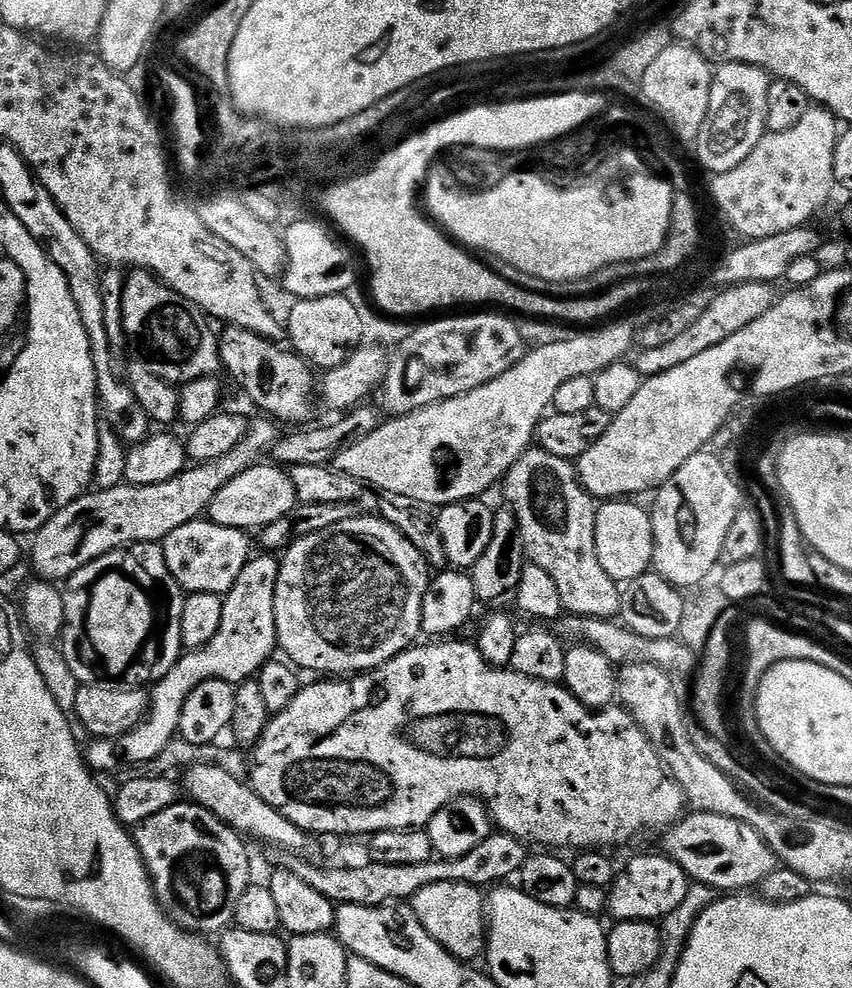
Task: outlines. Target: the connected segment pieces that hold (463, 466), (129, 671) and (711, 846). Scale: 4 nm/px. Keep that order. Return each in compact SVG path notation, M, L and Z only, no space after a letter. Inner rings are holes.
M619 320L596 326L604 328L577 331L580 332L577 336L552 340L541 348L533 347L525 352L513 368L506 370L506 374L498 374L498 378L466 394L419 408L405 416L385 419L372 434L349 443L347 448L337 454L334 459L336 471L350 474L350 478L360 480L369 488L389 492L392 496L401 496L425 506L443 506L483 497L483 492L490 491L495 484L497 487L523 452L533 447L536 429L552 408L558 386L570 382L570 378L596 376L606 370L606 366L621 363L627 357L624 355L633 351L638 340L637 325L632 325L628 320Z
M116 568L116 573L90 588L91 594L93 604L87 605L87 633L93 648L103 653L102 668L108 671L107 679L126 688L155 685L156 664L160 664L164 636L168 636L164 632L164 600L128 568Z
M692 810L677 820L669 832L672 832L668 836L671 855L682 866L689 881L704 883L722 894L740 894L755 889L762 878L778 866L776 855L762 834L738 818Z

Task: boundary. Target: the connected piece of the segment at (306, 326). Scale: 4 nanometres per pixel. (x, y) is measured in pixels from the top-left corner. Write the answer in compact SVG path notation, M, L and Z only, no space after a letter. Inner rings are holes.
M327 296L326 298L310 298L309 300L296 300L293 308L286 316L286 340L291 351L307 360L316 370L327 370L346 362L351 352L361 347L363 341L363 324L365 317L359 314L354 305L344 296Z

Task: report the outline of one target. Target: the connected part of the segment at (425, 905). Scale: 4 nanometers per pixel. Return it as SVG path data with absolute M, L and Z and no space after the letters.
M434 882L413 896L411 901L418 922L448 952L465 962L475 961L475 956L486 948L486 896L477 885L462 882Z

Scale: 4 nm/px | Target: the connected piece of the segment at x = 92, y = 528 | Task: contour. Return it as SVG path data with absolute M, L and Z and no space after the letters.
M253 419L249 423L246 438L242 438L230 454L214 458L214 462L189 467L170 478L170 482L158 482L158 486L134 486L123 482L116 488L89 491L70 502L70 506L58 510L31 537L31 571L41 581L67 582L76 571L111 551L134 544L163 542L173 530L178 530L178 526L201 519L214 494L218 494L226 482L234 482L238 474L261 463L282 436L281 425L276 420L260 419L264 420Z

